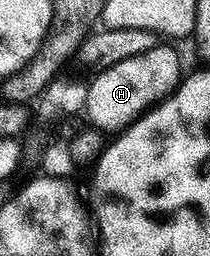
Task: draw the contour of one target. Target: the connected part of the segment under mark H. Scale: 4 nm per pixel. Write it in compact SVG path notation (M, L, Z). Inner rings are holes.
M157 43L149 51L141 51L141 55L133 55L133 59L121 59L121 63L113 63L113 67L94 74L91 85L89 81L85 89L85 117L96 130L122 131L175 92L185 68L171 45L174 44Z

